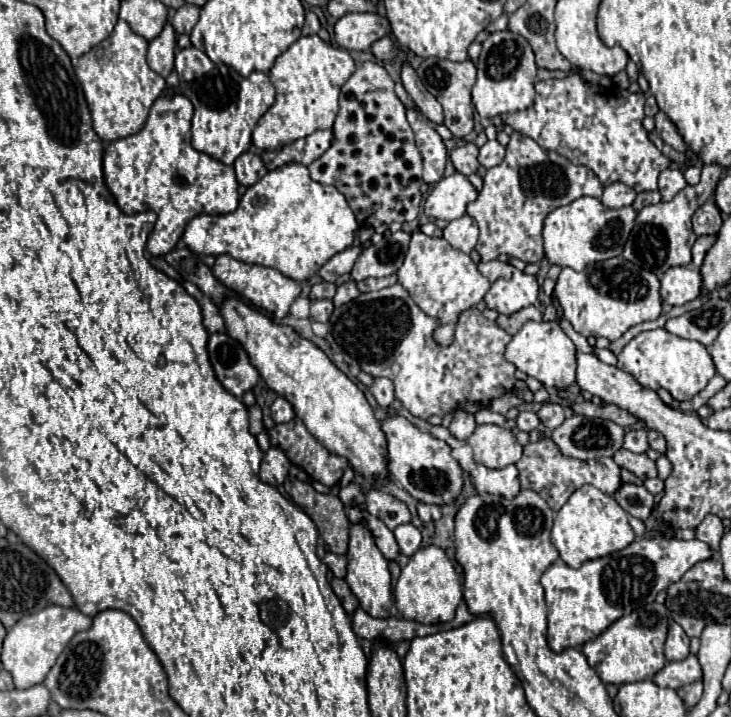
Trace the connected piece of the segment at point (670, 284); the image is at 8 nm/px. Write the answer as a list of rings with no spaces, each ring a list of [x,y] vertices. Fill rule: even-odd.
[[[678,266],[664,272],[660,278],[660,296],[670,306],[686,304],[700,296],[702,276],[690,266]]]

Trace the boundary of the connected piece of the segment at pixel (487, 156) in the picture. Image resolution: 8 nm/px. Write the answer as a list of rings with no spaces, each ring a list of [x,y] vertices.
[[[486,142],[482,148],[480,148],[480,156],[478,156],[478,162],[480,166],[484,168],[494,168],[498,166],[502,160],[504,160],[504,146],[500,142]]]

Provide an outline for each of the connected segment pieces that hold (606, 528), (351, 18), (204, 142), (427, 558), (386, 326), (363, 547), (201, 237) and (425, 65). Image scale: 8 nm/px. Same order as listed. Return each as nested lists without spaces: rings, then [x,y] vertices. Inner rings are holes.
[[[594,486],[578,488],[556,514],[552,528],[552,544],[560,552],[560,558],[572,568],[580,568],[588,560],[618,552],[632,544],[634,538],[636,536],[628,524],[628,514],[612,496],[606,496]]]
[[[350,12],[334,24],[334,40],[344,50],[370,50],[370,44],[386,34],[384,20],[372,12]]]
[[[218,64],[210,74],[194,80],[190,84],[190,90],[188,90],[188,98],[194,104],[192,146],[198,152],[204,152],[204,154],[228,164],[228,166],[234,164],[234,160],[252,146],[252,130],[254,130],[256,122],[260,120],[260,116],[274,104],[274,96],[276,96],[276,90],[274,90],[268,74],[252,72],[248,78],[242,78],[236,70],[232,70],[224,64]]]
[[[428,546],[420,548],[414,556],[410,556],[408,564],[402,568],[402,574],[394,586],[394,604],[402,618],[420,624],[450,622],[460,602],[462,602],[462,582],[442,548]]]
[[[400,284],[382,288],[378,292],[360,294],[356,300],[336,308],[334,314],[330,316],[330,324],[332,324],[332,336],[336,344],[348,356],[352,356],[364,372],[372,376],[390,378],[396,388],[396,398],[402,402],[402,406],[408,408],[412,416],[418,416],[424,420],[432,414],[446,416],[456,408],[460,408],[460,404],[464,402],[488,406],[494,398],[500,398],[502,394],[512,392],[516,382],[514,378],[516,368],[504,358],[504,348],[512,340],[512,336],[502,328],[498,328],[496,322],[484,318],[478,308],[468,308],[466,312],[462,312],[462,318],[456,322],[454,340],[450,346],[440,346],[432,338],[432,332],[438,328],[438,320],[434,320],[432,316],[426,316]]]
[[[350,524],[350,546],[346,558],[348,558],[346,582],[350,590],[356,594],[360,608],[368,612],[372,618],[388,618],[390,616],[388,608],[392,606],[392,582],[390,582],[388,560],[376,548],[374,538],[364,524]]]
[[[286,164],[250,186],[234,212],[216,216],[202,212],[192,218],[182,240],[194,254],[228,254],[246,264],[276,268],[302,282],[312,278],[334,254],[350,248],[356,228],[358,222],[346,198],[334,186],[314,182],[302,164]]]
[[[426,58],[416,72],[422,84],[426,86],[426,90],[442,104],[444,126],[456,138],[464,138],[466,134],[470,134],[474,128],[474,104],[470,98],[470,90],[476,82],[476,66],[470,60],[452,62],[452,60],[440,60],[440,58]]]

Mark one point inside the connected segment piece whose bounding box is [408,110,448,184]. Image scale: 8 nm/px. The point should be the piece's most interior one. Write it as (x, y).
(433, 151)

